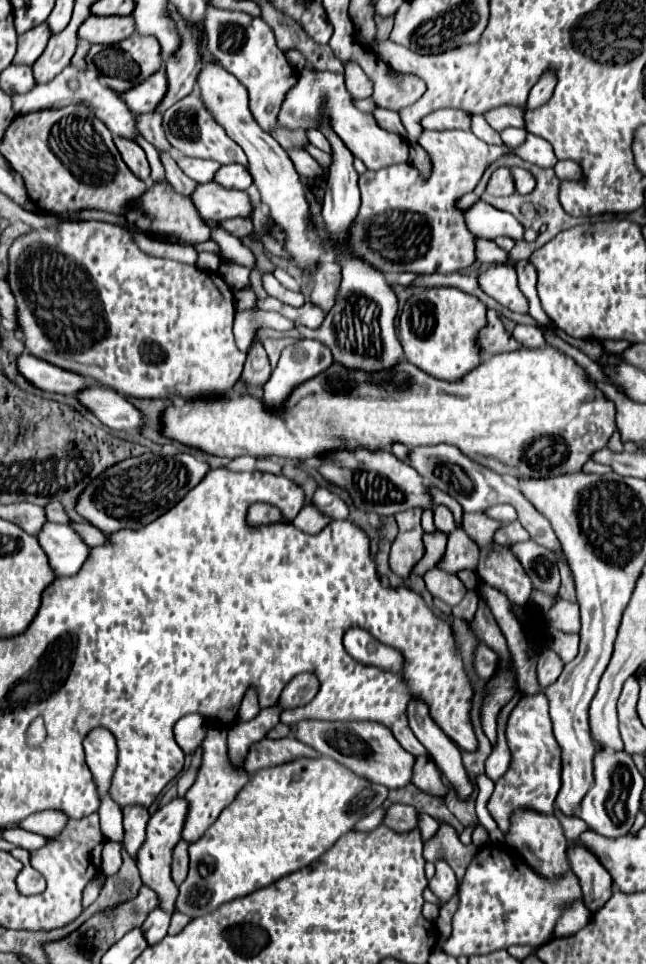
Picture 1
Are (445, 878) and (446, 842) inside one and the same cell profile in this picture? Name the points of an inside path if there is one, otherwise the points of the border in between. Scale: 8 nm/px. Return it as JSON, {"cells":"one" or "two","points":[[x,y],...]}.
{"cells":"two","points":[[435,862],[442,860],[445,861],[445,864],[450,865],[460,883]]}

